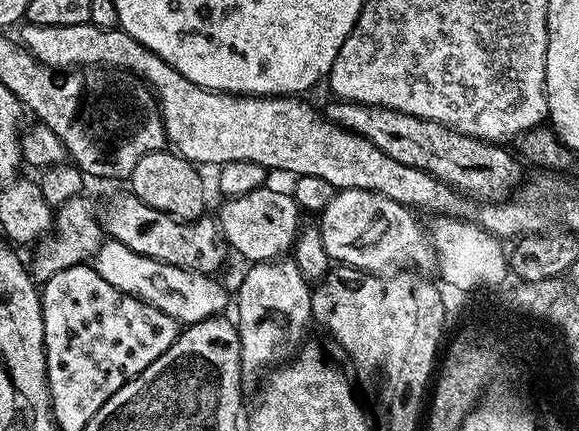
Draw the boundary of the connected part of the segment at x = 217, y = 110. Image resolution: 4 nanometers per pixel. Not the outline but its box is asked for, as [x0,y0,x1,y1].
[17,22,465,214]

